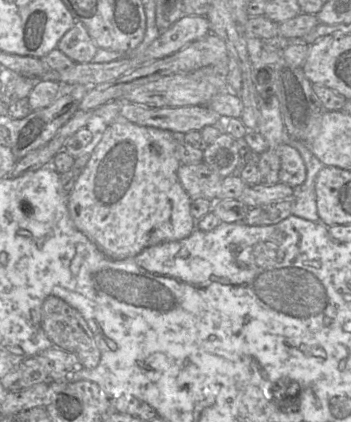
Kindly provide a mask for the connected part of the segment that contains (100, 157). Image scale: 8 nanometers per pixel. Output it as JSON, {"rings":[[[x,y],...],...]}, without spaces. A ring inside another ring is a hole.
{"rings":[[[115,122],[107,126],[102,140],[94,148],[87,165],[79,177],[77,177],[75,185],[67,198],[69,216],[76,229],[107,257],[115,260],[133,258],[149,247],[182,241],[195,233],[197,221],[190,212],[191,198],[182,187],[177,175],[181,163],[176,156],[176,145],[177,135],[168,130],[140,126],[132,122]]]}

